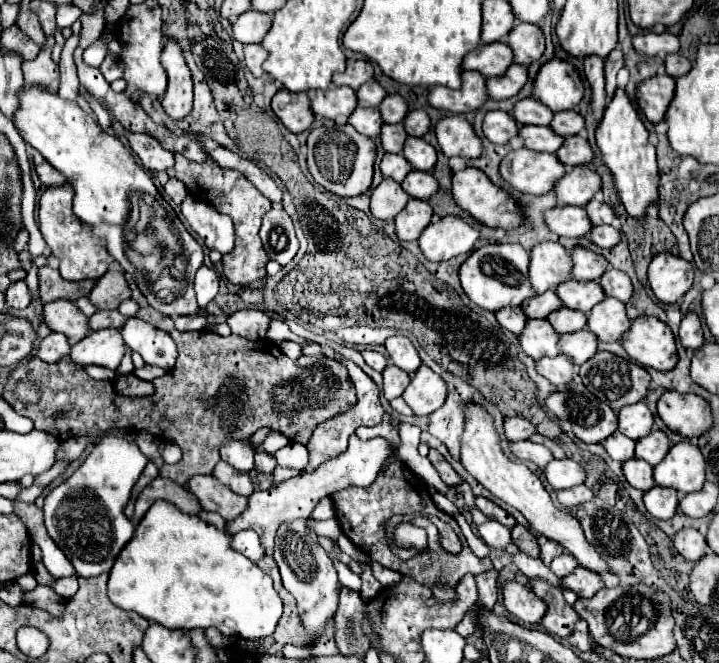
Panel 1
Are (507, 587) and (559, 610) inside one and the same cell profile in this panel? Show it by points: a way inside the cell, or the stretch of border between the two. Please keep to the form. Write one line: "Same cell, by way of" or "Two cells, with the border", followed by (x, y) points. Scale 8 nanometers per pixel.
Two cells, with the border (527, 583), (532, 587), (533, 592), (539, 598), (542, 598), (545, 604), (547, 605), (547, 612), (543, 615), (541, 622), (538, 622), (536, 626)

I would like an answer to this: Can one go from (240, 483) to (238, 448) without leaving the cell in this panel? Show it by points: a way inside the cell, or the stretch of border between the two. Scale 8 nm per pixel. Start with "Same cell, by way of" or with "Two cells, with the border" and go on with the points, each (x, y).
Two cells, with the border (222, 461), (227, 462), (227, 465), (233, 466), (240, 472), (247, 472)

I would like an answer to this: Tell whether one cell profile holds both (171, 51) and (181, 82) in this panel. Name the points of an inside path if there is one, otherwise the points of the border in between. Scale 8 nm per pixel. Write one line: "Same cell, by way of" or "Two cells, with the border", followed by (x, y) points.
Same cell, by way of (174, 67)

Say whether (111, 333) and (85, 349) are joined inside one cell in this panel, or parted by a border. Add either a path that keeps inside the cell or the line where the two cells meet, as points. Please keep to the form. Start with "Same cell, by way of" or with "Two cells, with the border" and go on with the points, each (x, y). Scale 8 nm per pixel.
Same cell, by way of (101, 348)

